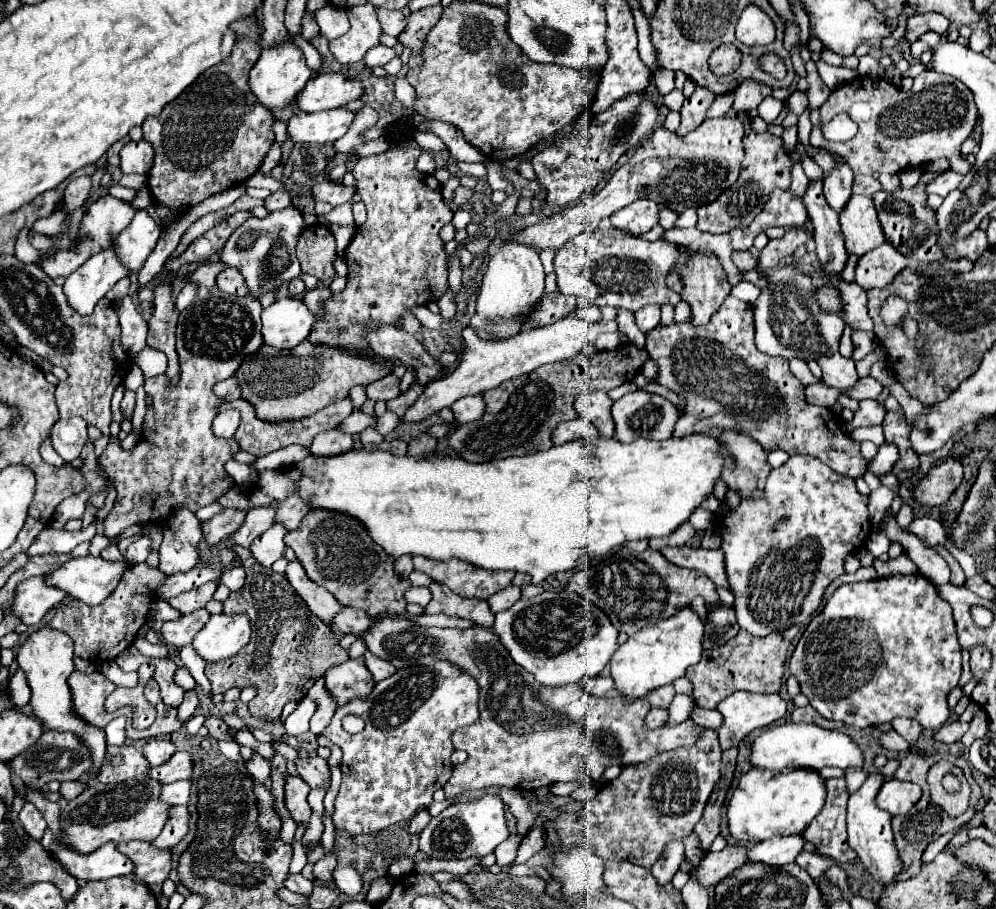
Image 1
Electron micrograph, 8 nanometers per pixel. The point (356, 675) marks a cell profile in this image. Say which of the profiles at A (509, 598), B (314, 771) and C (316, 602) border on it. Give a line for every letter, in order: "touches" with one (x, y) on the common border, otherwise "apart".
A: apart
B: apart
C: apart

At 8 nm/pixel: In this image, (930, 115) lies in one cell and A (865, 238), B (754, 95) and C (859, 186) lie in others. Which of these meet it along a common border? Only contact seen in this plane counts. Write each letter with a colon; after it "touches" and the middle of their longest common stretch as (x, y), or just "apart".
A: apart
B: apart
C: touches (863, 174)

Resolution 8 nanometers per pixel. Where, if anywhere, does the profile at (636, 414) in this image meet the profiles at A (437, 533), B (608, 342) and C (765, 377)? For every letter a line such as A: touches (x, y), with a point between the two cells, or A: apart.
A: touches (641, 439)
B: apart
C: touches (675, 424)

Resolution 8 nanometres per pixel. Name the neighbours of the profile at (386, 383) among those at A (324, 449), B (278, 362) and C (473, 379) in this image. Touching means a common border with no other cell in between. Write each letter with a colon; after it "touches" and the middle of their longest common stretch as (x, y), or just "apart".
A: apart
B: touches (378, 379)
C: apart

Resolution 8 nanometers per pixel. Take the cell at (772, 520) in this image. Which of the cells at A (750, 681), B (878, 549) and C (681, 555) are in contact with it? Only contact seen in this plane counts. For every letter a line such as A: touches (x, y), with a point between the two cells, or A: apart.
A: touches (759, 636)
B: touches (867, 538)
C: touches (724, 567)

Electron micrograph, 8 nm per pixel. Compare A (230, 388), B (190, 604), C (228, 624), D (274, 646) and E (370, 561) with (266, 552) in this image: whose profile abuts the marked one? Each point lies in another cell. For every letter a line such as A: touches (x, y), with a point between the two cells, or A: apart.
A: apart
B: apart
C: apart
D: touches (256, 560)
E: touches (284, 537)

